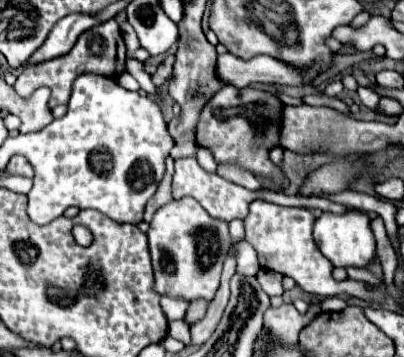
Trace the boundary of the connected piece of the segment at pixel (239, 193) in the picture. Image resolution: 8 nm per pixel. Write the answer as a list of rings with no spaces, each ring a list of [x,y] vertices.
[[[181,158],[181,160],[175,160],[173,198],[193,196],[213,218],[227,220],[227,222],[231,222],[233,218],[245,218],[249,204],[251,204],[255,198],[263,198],[263,194],[265,194],[265,200],[267,200],[267,202],[275,202],[275,204],[283,204],[283,206],[315,206],[315,202],[311,202],[311,200],[287,196],[287,194],[283,194],[283,192],[275,192],[275,190],[267,190],[267,188],[261,188],[261,190],[247,190],[247,188],[243,188],[243,186],[239,186],[239,184],[233,184],[233,182],[221,178],[219,174],[205,172],[205,170],[197,164],[195,158]]]

